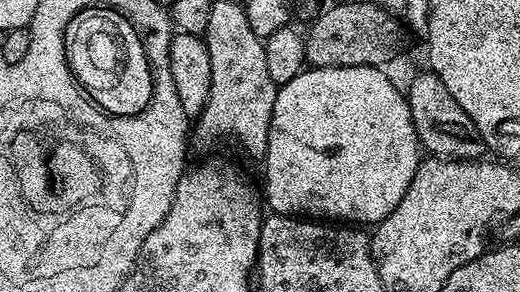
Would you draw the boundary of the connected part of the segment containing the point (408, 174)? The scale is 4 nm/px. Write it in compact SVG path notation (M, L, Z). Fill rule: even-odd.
M319 66L317 68L307 67L291 83L280 86L275 99L275 111L273 112L273 131L271 144L265 153L263 164L265 164L265 193L263 189L263 201L269 205L274 214L282 217L294 215L302 219L332 219L337 223L352 223L357 227L373 227L378 221L387 219L395 207L399 207L399 199L411 187L411 179L415 175L419 164L419 142L417 132L411 119L409 110L409 99L404 92L397 90L397 85L385 74L384 68L375 66Z

